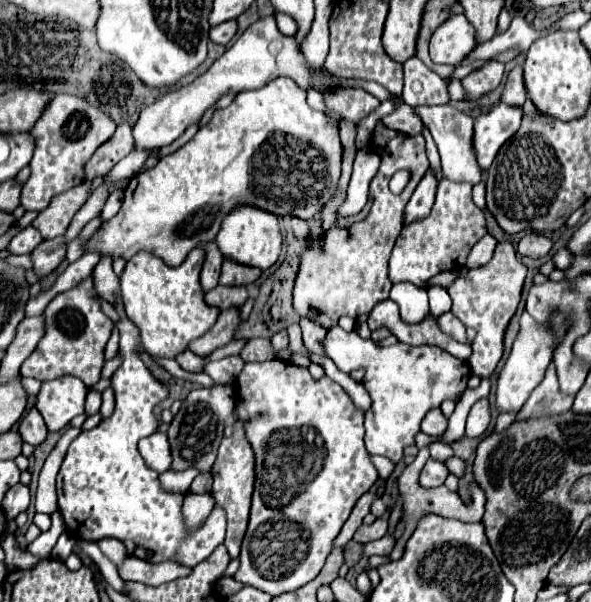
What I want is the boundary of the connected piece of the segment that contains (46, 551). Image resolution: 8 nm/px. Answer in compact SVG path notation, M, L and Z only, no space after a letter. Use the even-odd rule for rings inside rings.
M59 510L51 514L51 522L53 522L53 526L51 526L47 532L39 534L39 536L27 546L27 550L29 550L33 556L37 556L37 558L49 558L49 556L51 556L51 550L53 550L57 538L59 538L59 534L65 532L65 522L61 522L61 512L59 512Z

